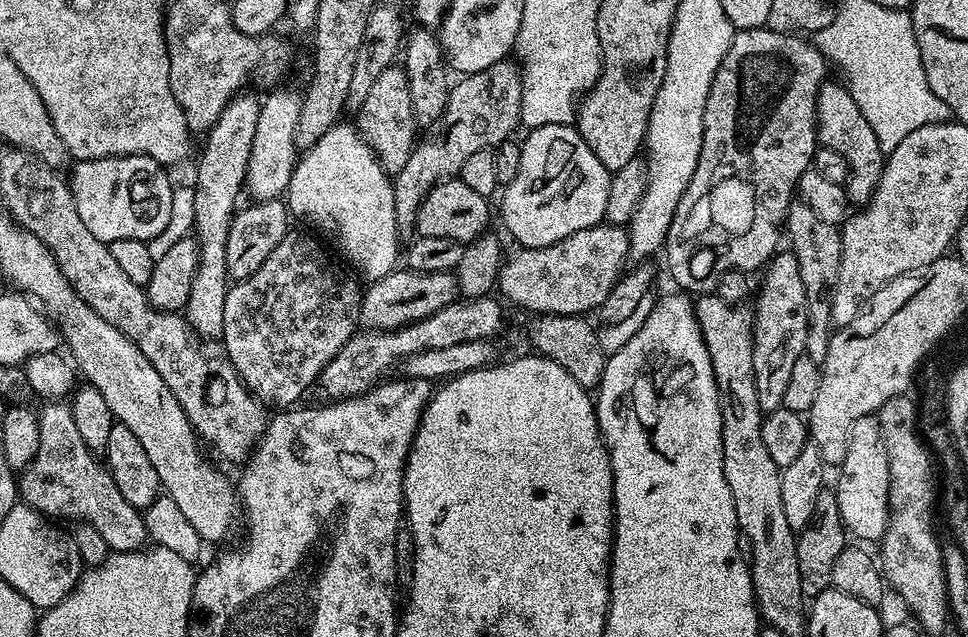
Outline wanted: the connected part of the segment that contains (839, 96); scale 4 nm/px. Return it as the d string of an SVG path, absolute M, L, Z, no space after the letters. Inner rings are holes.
M825 82L818 90L818 98L814 105L816 139L823 147L834 150L838 154L842 154L842 158L846 158L848 163L846 187L849 201L853 205L863 206L868 203L868 199L874 194L874 190L882 178L886 153L878 146L878 137L874 135L870 122L866 122L862 110L858 110L858 102L854 102L847 87L843 83L832 83Z

